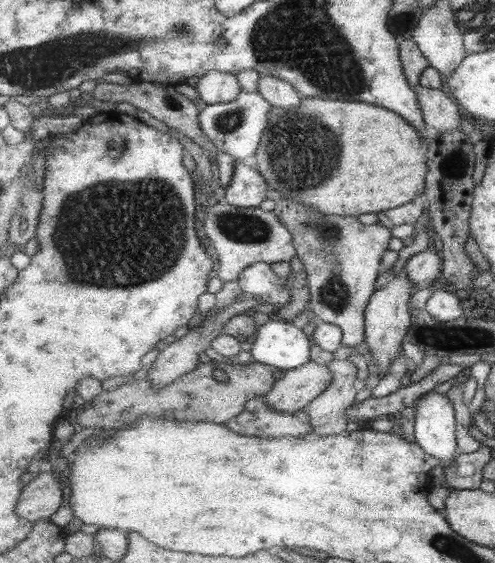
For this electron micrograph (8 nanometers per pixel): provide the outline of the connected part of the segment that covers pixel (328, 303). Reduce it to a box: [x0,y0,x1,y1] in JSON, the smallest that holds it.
[270,188,394,348]

